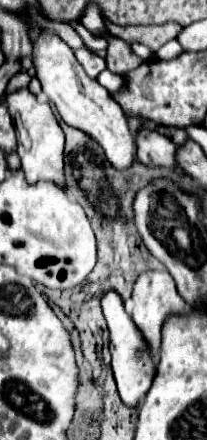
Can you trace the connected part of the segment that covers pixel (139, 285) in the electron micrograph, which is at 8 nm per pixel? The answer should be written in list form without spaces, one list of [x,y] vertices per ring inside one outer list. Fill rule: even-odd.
[[[148,269],[148,271],[140,273],[134,283],[130,299],[132,299],[132,321],[138,325],[138,329],[142,331],[146,341],[150,343],[152,355],[156,355],[156,351],[160,347],[160,327],[162,327],[164,319],[172,313],[186,313],[190,307],[178,295],[174,279],[166,269]]]

